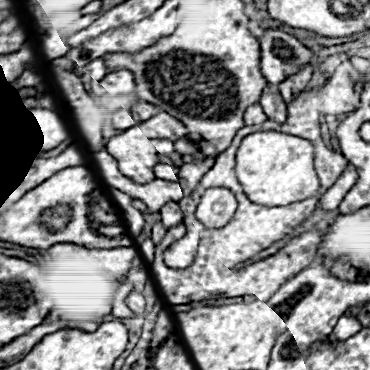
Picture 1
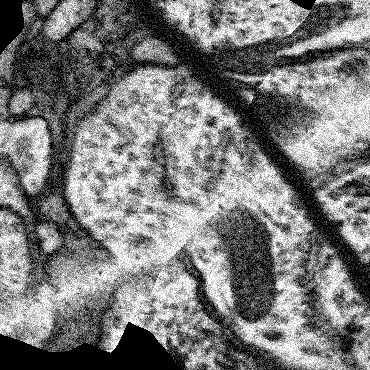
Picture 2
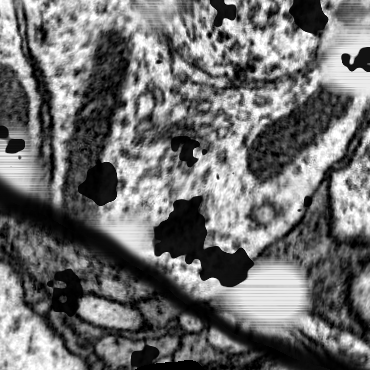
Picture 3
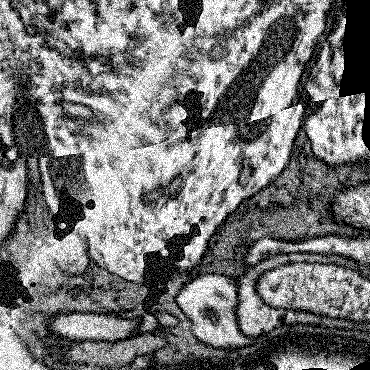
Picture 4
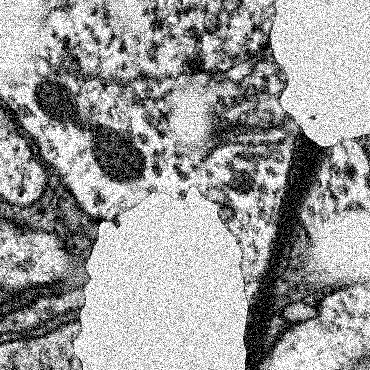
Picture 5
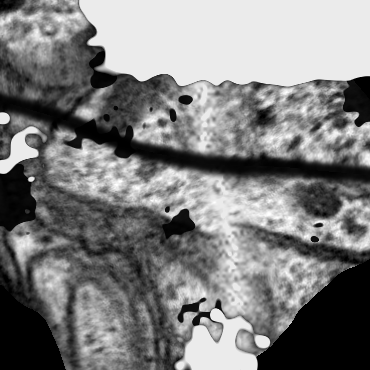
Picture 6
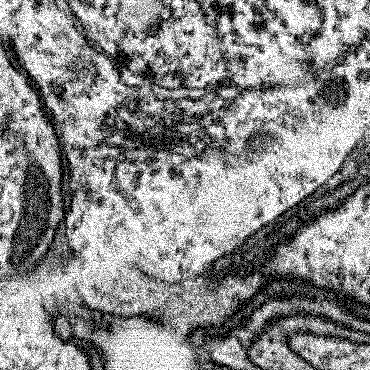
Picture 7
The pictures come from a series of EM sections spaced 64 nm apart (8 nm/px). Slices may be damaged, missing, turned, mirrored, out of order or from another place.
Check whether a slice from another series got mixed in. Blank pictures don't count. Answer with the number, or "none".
1

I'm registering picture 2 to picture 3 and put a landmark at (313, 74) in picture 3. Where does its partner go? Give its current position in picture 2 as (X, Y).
(295, 286)

